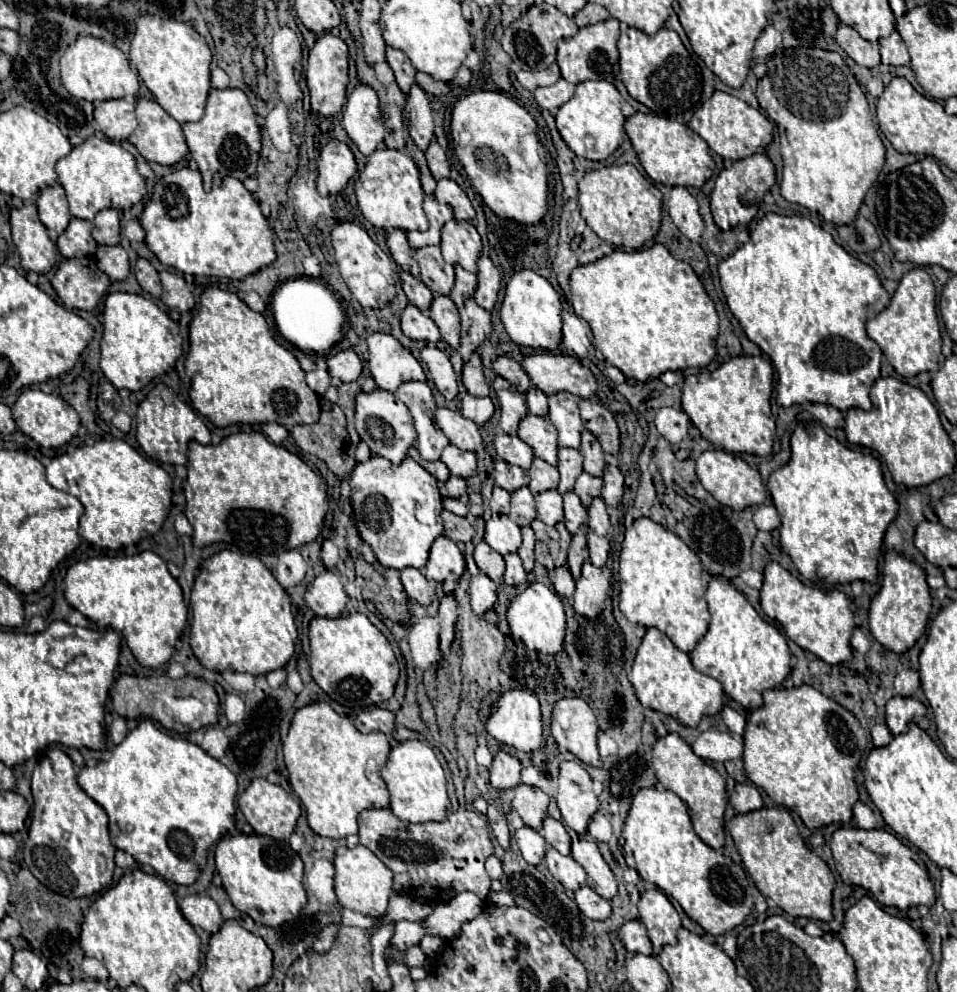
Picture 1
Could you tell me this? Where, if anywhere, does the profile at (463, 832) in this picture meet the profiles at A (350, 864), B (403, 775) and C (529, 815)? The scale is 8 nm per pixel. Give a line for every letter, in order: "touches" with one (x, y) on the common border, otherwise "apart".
A: touches (381, 862)
B: touches (404, 820)
C: apart

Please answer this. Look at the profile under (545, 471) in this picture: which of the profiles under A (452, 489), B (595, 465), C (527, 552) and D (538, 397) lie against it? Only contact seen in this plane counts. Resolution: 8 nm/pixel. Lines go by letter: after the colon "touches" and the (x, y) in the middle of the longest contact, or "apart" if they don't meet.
A: apart
B: apart
C: apart
D: apart

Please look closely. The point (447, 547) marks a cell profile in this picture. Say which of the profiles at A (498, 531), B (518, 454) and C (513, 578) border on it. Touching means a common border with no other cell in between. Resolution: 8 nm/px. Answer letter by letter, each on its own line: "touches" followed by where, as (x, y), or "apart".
A: apart
B: apart
C: apart

